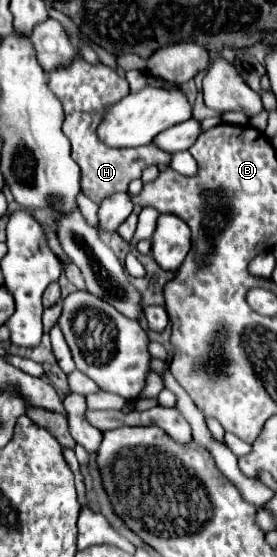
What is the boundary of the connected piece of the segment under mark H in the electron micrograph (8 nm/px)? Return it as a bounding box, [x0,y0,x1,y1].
[48,55,172,203]

